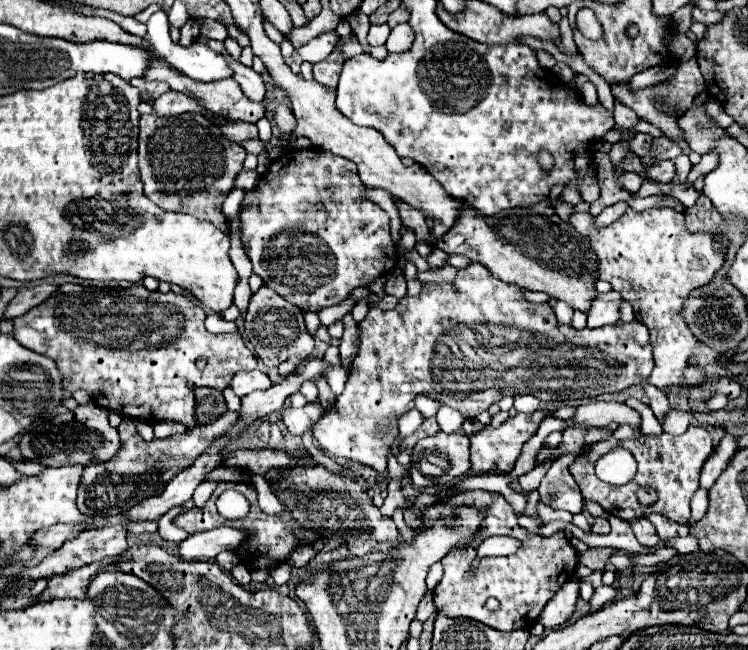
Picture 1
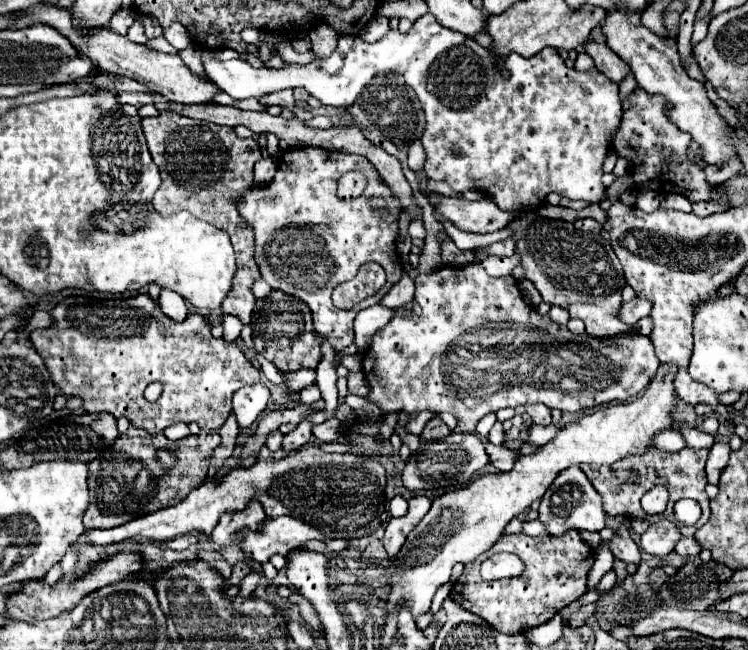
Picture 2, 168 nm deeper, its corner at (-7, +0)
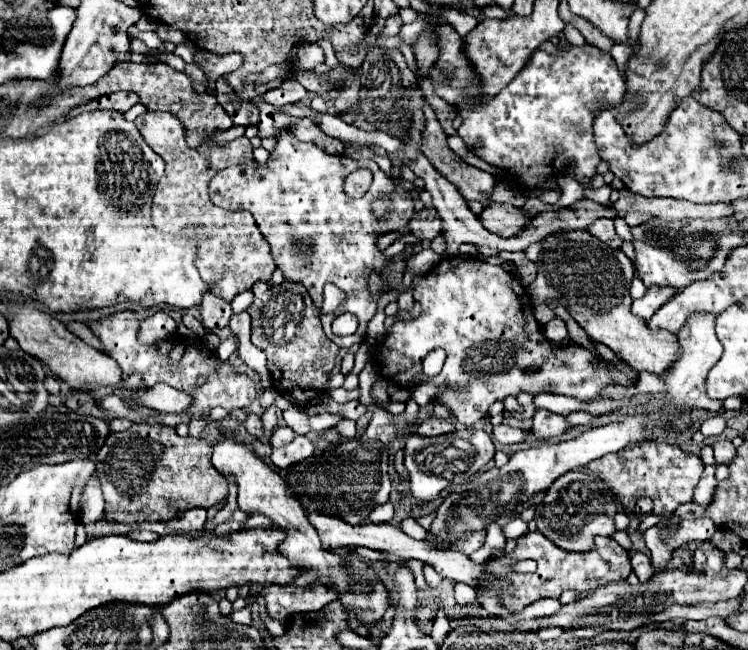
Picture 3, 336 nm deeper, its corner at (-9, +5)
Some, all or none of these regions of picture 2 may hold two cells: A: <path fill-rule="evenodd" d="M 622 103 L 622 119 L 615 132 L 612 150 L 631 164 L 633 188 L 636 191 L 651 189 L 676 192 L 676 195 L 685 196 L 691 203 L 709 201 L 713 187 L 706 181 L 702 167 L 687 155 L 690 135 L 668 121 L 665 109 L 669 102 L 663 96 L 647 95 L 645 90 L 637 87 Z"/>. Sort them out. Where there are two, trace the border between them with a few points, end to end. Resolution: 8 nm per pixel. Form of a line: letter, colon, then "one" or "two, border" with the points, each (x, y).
A: one

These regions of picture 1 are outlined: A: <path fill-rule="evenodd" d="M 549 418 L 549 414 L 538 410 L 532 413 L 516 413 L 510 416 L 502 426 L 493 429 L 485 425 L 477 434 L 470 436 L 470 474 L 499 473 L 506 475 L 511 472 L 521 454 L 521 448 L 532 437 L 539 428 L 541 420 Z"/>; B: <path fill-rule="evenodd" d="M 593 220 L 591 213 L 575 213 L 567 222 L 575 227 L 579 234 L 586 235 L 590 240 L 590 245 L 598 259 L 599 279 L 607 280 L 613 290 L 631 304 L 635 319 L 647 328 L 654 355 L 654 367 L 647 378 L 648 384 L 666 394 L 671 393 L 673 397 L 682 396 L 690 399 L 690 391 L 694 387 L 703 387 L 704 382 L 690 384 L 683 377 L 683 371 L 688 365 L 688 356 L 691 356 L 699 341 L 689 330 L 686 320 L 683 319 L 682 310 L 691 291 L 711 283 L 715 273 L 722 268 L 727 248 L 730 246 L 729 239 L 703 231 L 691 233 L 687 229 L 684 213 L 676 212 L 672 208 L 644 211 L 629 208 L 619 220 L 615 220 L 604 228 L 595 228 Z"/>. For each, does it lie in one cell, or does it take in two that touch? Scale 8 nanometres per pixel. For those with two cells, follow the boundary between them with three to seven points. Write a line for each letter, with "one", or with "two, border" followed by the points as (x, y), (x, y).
A: one
B: one

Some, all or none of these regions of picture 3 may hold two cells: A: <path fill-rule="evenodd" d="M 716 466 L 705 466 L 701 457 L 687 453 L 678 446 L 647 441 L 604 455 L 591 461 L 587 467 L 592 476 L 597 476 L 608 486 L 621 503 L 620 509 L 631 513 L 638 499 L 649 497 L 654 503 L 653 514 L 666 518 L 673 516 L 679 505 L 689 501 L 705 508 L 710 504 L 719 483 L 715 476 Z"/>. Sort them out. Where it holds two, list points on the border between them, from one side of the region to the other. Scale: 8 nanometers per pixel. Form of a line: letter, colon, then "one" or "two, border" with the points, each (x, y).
A: two, border (704, 465), (701, 475), (693, 488), (693, 500)

